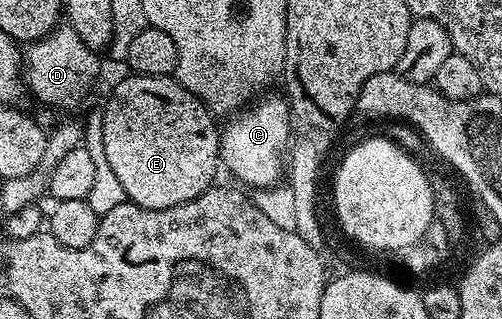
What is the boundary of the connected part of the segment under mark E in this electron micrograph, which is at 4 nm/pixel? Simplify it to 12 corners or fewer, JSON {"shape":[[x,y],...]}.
{"shape":[[131,73],[102,110],[127,199],[215,185],[215,115],[177,77]]}

